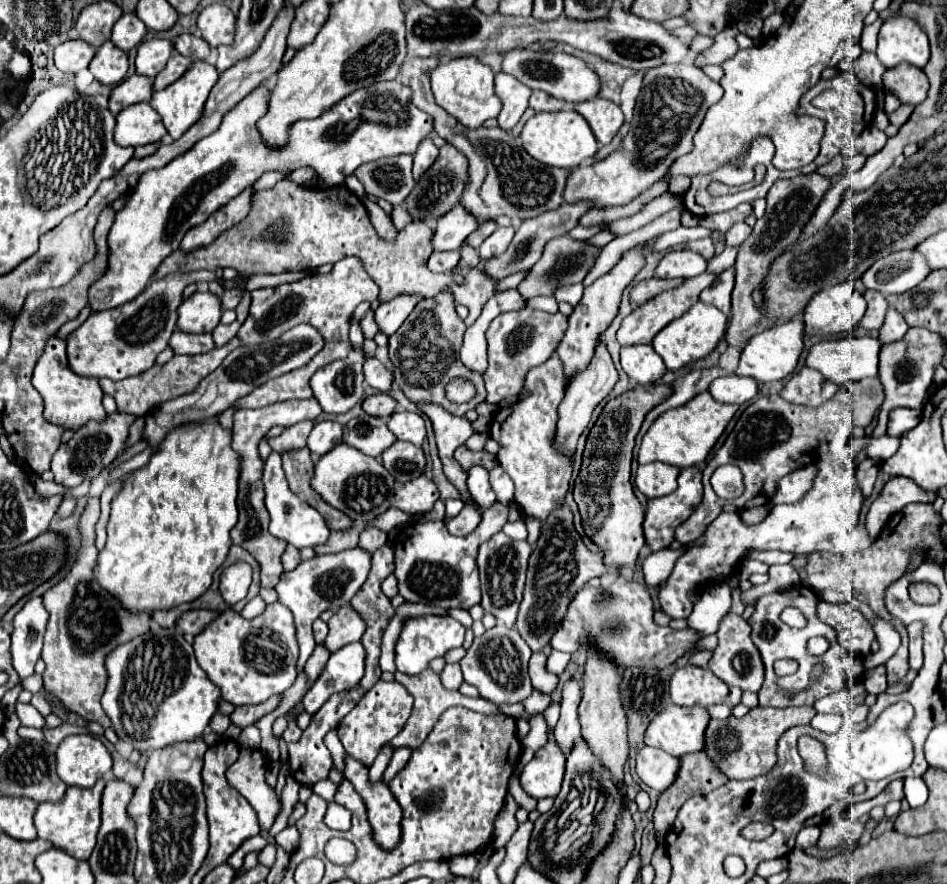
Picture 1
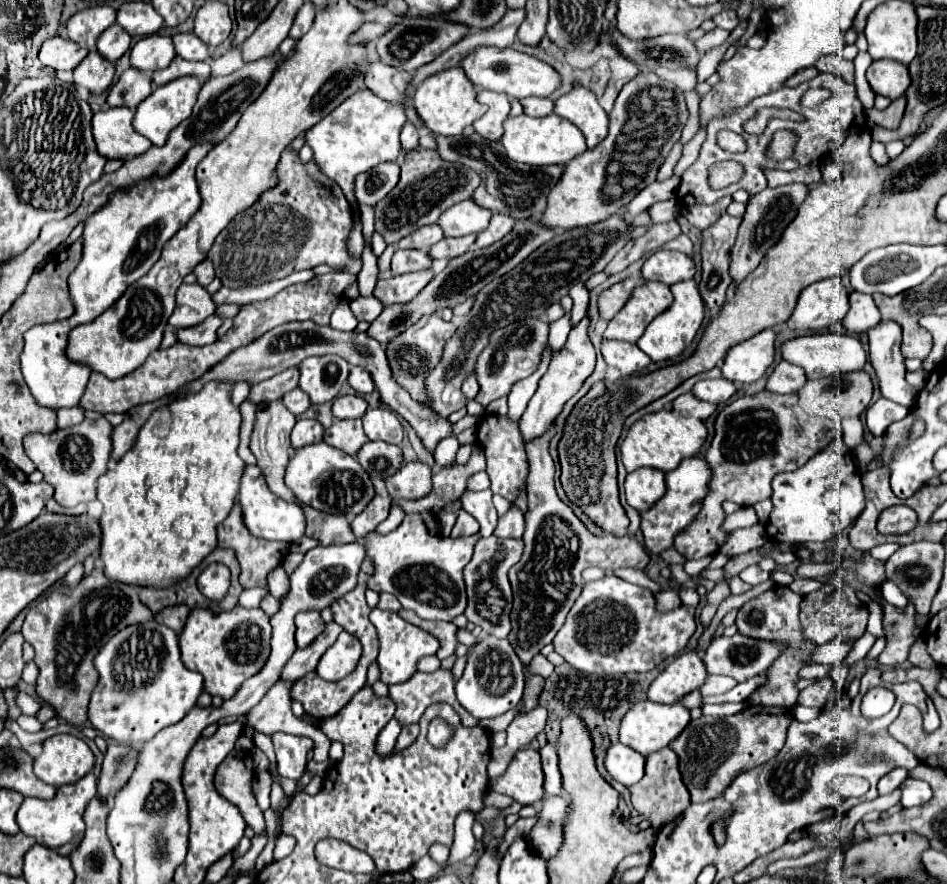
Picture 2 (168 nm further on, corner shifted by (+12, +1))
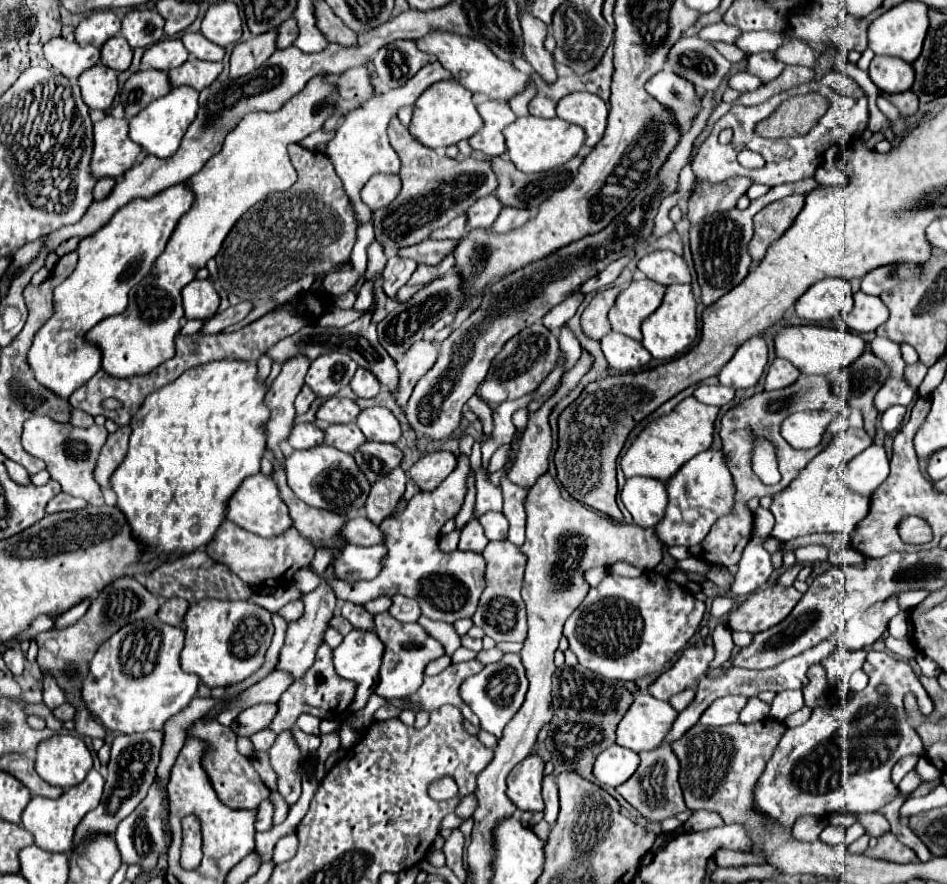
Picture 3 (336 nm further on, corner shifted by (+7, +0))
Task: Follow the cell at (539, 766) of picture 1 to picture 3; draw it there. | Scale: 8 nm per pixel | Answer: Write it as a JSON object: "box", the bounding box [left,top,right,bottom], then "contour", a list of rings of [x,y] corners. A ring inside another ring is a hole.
{"box":[507,755,545,811],"contour":[[[539,755],[525,757],[507,777],[507,797],[521,811],[543,811],[541,781],[543,781],[545,761]]]}

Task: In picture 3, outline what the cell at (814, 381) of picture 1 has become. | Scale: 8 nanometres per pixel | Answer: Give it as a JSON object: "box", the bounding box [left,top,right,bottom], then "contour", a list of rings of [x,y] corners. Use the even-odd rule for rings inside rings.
{"box":[765,359,799,391],"contour":[[[775,359],[767,371],[767,377],[765,377],[765,389],[767,391],[773,391],[773,389],[783,389],[783,387],[789,387],[793,385],[797,379],[799,379],[799,369],[785,361],[785,359]]]}

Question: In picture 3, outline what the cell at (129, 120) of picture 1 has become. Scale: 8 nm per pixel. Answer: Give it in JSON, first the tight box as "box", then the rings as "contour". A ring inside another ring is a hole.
{"box":[91,115,143,177],"contour":[[[105,115],[101,121],[95,123],[95,151],[91,159],[91,171],[95,177],[119,177],[129,167],[137,163],[137,157],[143,153],[141,145],[135,145],[129,139],[129,121],[127,119],[115,119],[113,115]]]}

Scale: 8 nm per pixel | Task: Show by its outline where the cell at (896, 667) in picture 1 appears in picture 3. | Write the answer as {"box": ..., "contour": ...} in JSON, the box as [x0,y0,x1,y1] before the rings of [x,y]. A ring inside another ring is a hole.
{"box":[899,515,931,545],"contour":[[[907,515],[899,521],[899,535],[905,543],[921,545],[931,541],[931,527],[923,517]]]}

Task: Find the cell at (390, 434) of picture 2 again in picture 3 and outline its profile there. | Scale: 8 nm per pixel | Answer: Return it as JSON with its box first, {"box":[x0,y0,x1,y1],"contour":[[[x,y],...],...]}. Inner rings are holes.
{"box":[357,407,401,443],"contour":[[[385,407],[363,409],[357,417],[357,425],[367,437],[367,441],[385,441],[397,443],[401,437],[401,427],[395,415]]]}

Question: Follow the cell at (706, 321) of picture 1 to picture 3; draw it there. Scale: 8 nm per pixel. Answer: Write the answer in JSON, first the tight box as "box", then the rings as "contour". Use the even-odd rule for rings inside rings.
{"box":[643,285,697,359],"contour":[[[671,285],[667,287],[665,299],[661,307],[645,319],[643,327],[643,347],[655,357],[655,359],[673,359],[687,351],[687,347],[695,341],[697,337],[697,301],[693,297],[691,285]]]}

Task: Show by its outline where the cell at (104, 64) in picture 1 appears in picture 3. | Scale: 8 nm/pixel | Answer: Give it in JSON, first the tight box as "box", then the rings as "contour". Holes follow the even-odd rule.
{"box":[79,65,117,111],"contour":[[[93,65],[79,77],[79,87],[89,109],[107,111],[117,95],[117,73],[105,65]]]}

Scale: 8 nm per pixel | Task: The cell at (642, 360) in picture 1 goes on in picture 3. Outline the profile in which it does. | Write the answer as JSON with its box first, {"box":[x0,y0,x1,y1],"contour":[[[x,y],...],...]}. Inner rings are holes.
{"box":[601,331,651,371],"contour":[[[615,331],[601,339],[601,349],[609,361],[609,367],[617,371],[637,371],[651,361],[651,355],[639,341]]]}

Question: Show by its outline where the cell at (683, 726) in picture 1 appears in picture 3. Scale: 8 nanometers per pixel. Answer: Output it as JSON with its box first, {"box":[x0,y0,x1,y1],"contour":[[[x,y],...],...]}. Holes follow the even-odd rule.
{"box":[617,693,677,753],"contour":[[[637,693],[617,727],[617,743],[635,753],[657,749],[663,745],[677,715],[667,701],[659,701],[649,693]]]}

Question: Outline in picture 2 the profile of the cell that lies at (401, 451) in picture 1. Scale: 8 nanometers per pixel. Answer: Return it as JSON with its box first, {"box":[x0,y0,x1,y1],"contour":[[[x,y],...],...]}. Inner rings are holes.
{"box":[358,442,402,480],"contour":[[[368,442],[364,444],[358,454],[358,462],[362,468],[370,474],[372,480],[376,478],[390,478],[394,472],[400,470],[402,466],[402,450],[394,444],[386,442]]]}

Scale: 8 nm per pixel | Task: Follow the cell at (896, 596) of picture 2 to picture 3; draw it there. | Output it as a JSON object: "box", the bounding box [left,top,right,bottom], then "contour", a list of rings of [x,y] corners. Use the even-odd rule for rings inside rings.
{"box":[888,611,912,640],"contour":[[[900,611],[888,624],[888,633],[896,639],[910,640],[912,638],[910,611]]]}

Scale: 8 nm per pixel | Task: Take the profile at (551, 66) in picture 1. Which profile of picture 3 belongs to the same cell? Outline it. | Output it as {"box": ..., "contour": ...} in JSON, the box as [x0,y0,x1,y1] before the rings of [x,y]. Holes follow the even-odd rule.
{"box":[417,31,529,99],"contour":[[[431,31],[423,39],[417,39],[419,49],[423,49],[429,55],[435,55],[437,61],[453,73],[453,77],[471,93],[485,93],[491,99],[513,99],[515,95],[523,93],[529,87],[529,75],[519,71],[511,61],[499,59],[487,45],[479,43],[477,39],[443,33],[443,31]]]}

